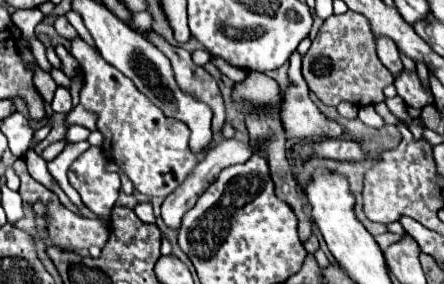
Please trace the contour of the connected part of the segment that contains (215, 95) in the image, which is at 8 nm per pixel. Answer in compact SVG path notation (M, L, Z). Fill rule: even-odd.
M146 30L146 32L142 32L142 36L148 42L152 42L170 60L174 80L178 82L180 90L212 108L212 112L214 112L214 118L212 118L212 144L222 142L224 140L222 138L222 128L224 128L226 114L224 114L224 102L222 102L216 80L202 66L196 66L192 62L190 54L184 48L168 44L168 40L164 36L156 34L154 30Z

